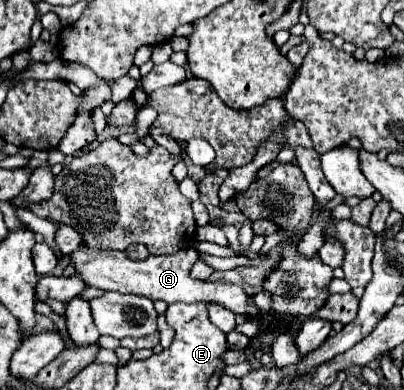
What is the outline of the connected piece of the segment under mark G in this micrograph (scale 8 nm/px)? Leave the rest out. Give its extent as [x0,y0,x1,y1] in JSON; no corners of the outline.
[70,246,258,318]

